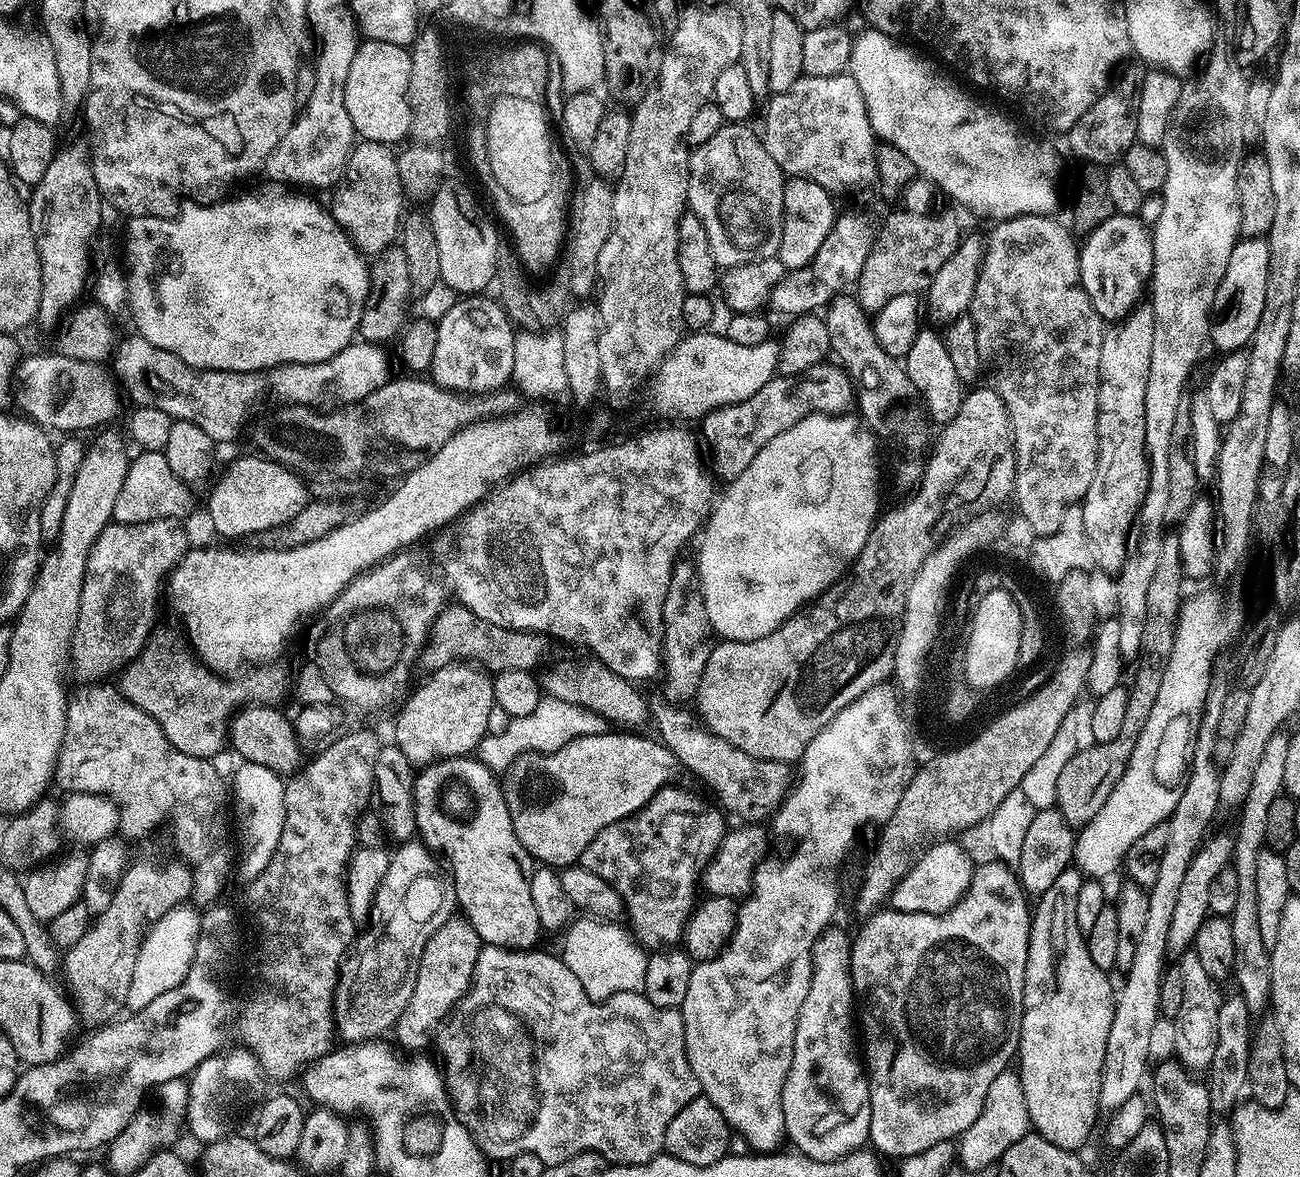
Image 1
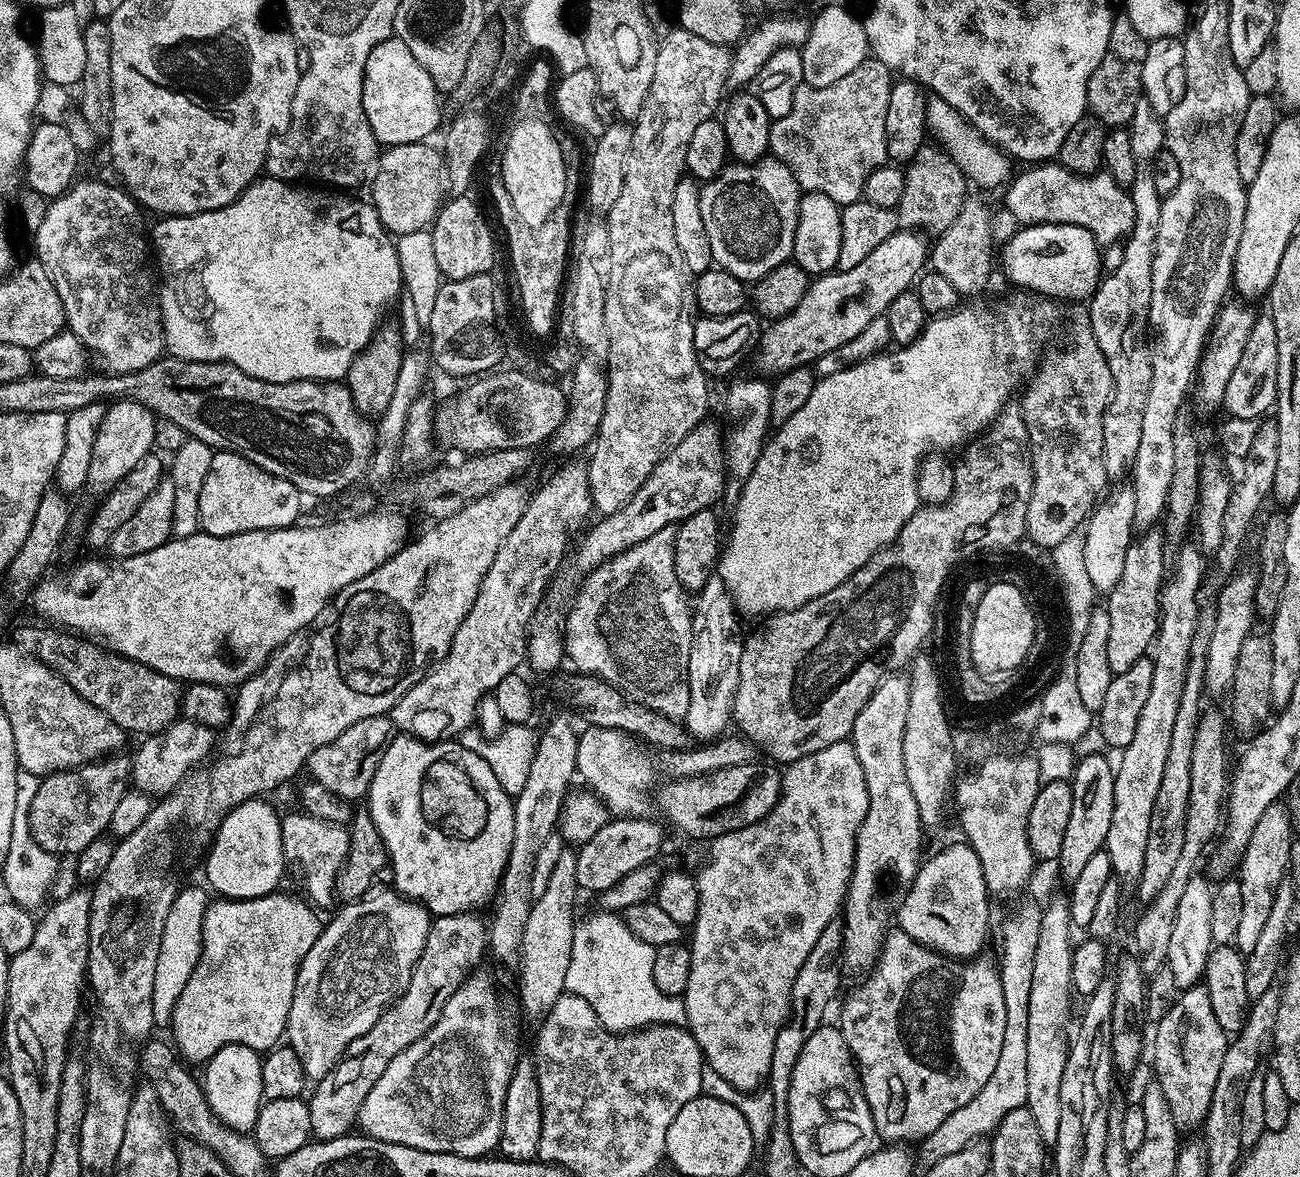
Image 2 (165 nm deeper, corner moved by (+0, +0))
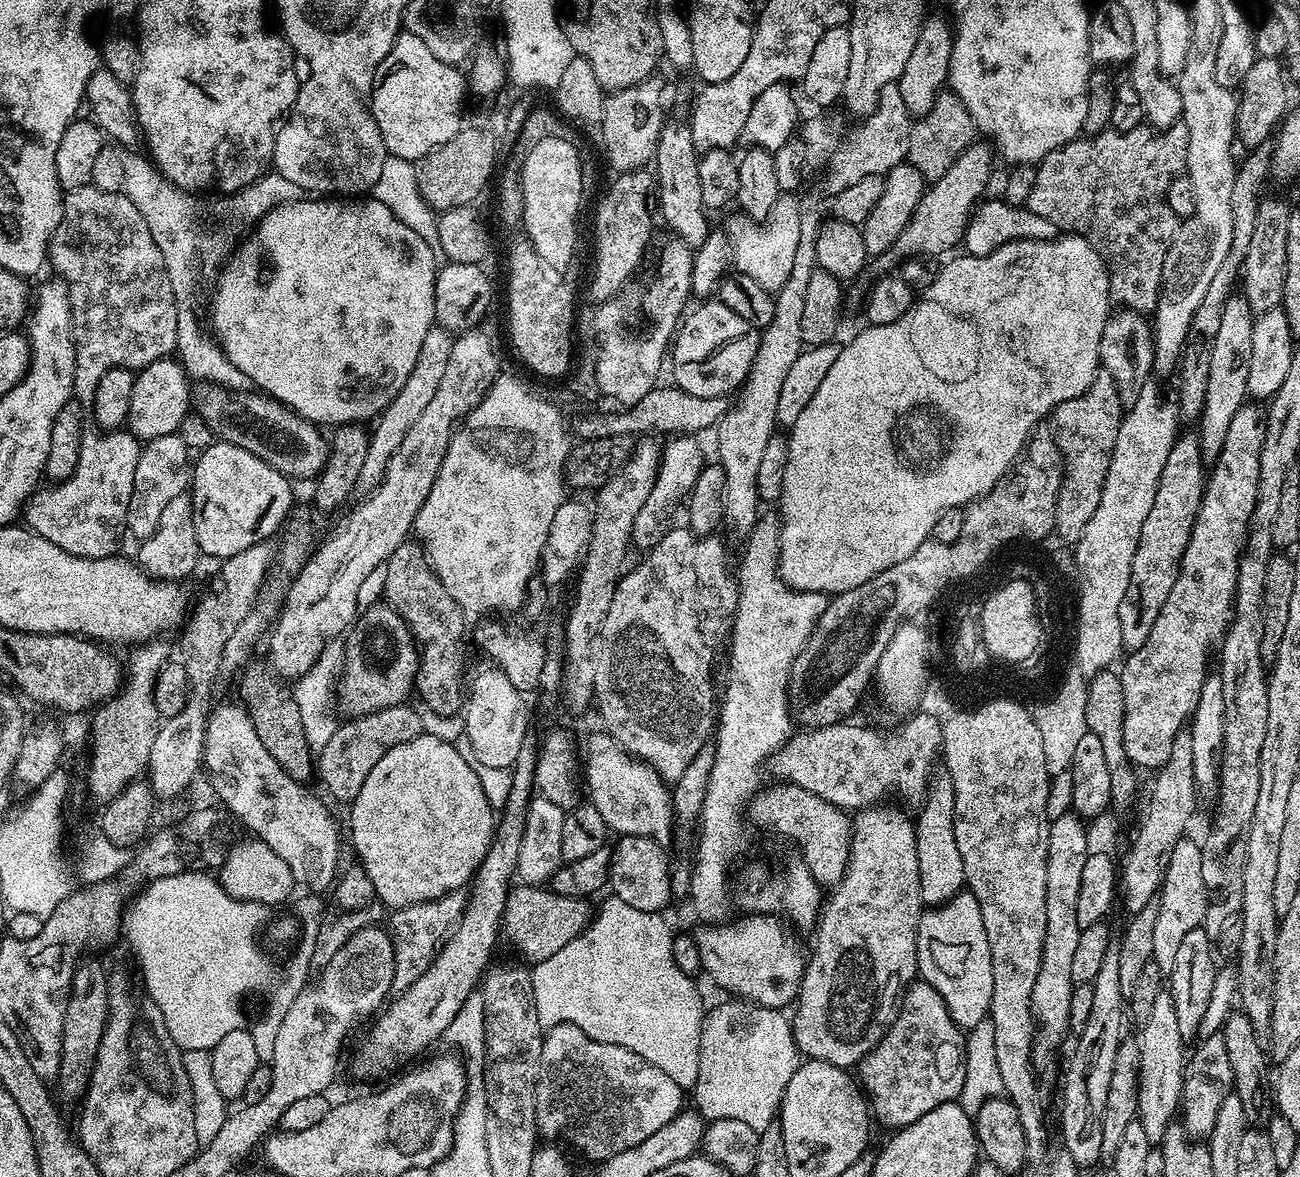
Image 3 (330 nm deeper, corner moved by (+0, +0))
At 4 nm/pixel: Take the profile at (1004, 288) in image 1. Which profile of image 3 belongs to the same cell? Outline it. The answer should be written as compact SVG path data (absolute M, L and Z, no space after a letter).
M1099 371L1091 388L1078 398L1070 398L1056 405L1050 417L1051 427L1058 442L1058 450L1064 459L1064 481L1058 490L1058 506L1056 507L1055 534L1064 544L1075 545L1086 530L1086 522L1094 518L1094 510L1098 510L1098 502L1102 498L1102 486L1106 482L1106 470L1110 470L1110 458L1114 454L1114 442L1118 442L1118 426L1124 417L1126 408L1120 403L1118 386L1109 372Z

